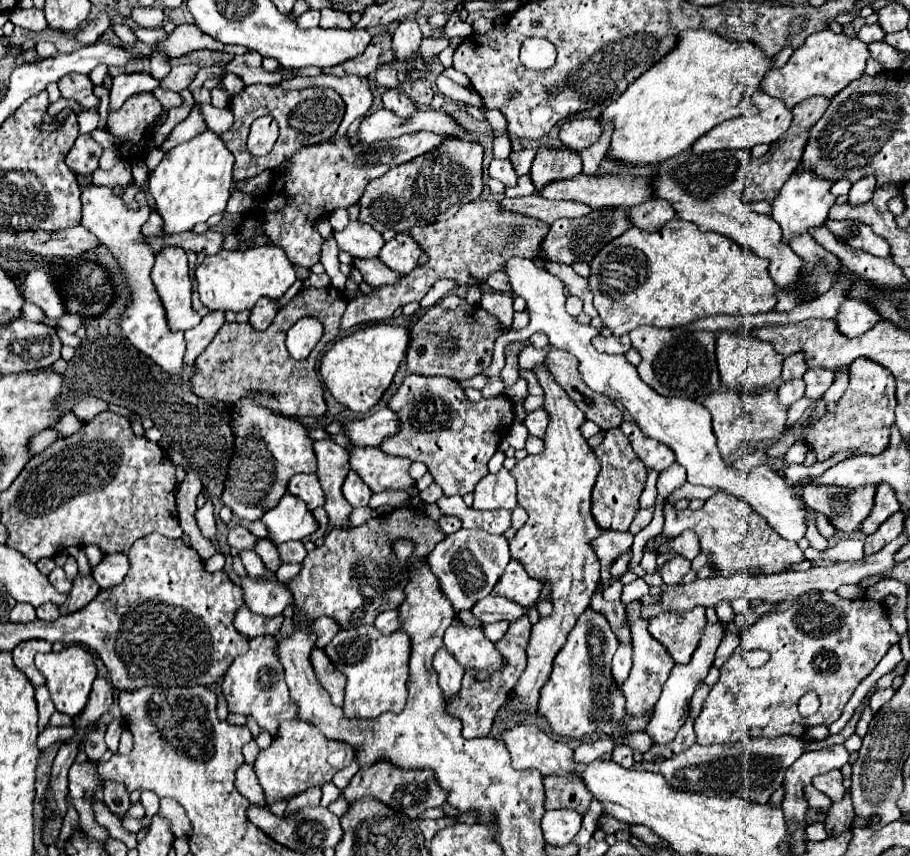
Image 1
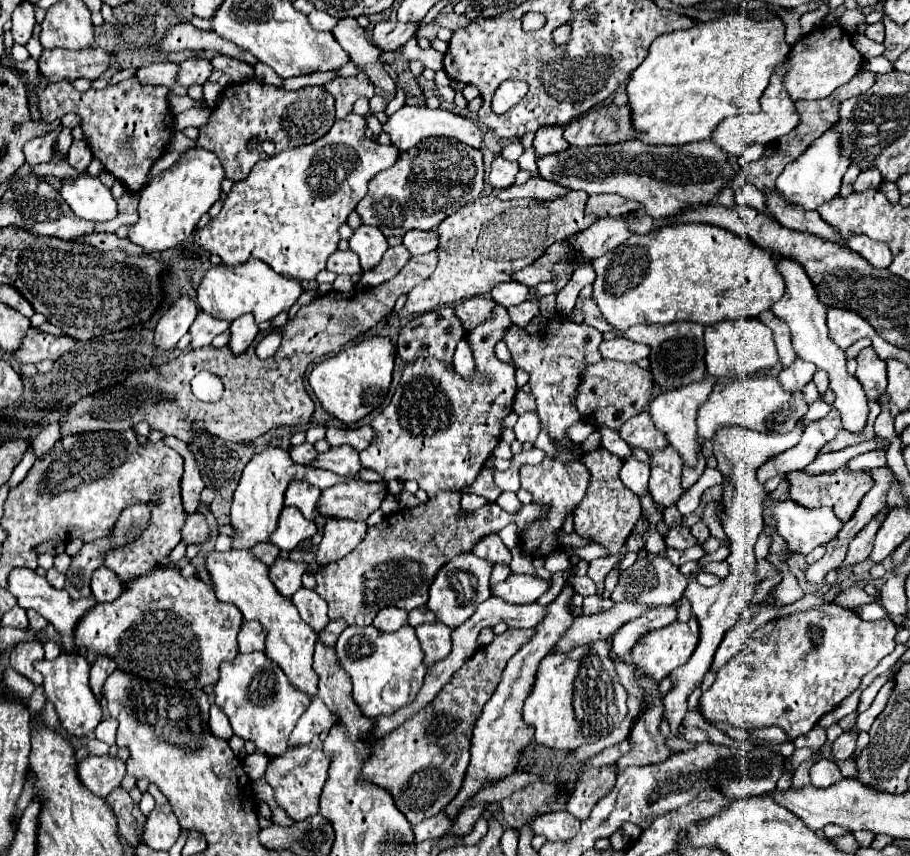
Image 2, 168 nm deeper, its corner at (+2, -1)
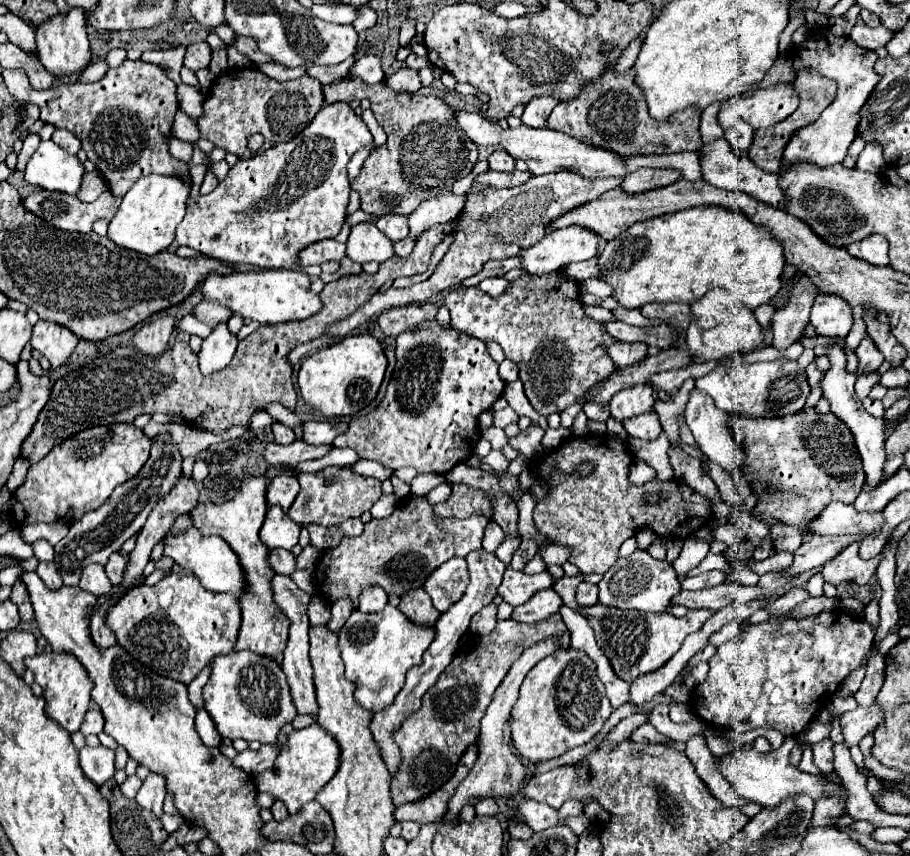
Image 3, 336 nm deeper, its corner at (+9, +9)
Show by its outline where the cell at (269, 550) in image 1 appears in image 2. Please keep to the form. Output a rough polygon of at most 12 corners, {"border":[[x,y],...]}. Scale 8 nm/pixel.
{"border":[[276,558],[270,580],[284,596],[302,586],[306,562]]}

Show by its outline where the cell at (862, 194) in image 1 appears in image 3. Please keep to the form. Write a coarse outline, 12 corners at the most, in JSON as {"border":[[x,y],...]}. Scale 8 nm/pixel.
{"border":[[877,142],[865,144],[857,168],[861,172],[885,170],[883,148]]}

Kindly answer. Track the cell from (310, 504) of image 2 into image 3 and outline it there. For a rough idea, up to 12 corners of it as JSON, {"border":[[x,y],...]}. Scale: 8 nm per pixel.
{"border":[[277,474],[267,484],[265,500],[283,512],[299,492],[295,476]]}

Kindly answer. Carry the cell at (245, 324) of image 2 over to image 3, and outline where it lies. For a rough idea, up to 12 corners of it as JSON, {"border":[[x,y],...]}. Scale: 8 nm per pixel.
{"border":[[227,324],[213,328],[197,354],[201,374],[231,362],[237,336]]}

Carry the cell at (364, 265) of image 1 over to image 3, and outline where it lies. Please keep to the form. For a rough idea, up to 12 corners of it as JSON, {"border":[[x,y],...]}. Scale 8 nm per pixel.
{"border":[[319,240],[303,248],[299,266],[341,260],[345,244]]}

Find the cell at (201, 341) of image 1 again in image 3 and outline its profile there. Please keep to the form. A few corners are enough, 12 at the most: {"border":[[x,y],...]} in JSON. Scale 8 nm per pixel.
{"border":[[203,300],[195,318],[215,328],[233,312],[219,302]]}

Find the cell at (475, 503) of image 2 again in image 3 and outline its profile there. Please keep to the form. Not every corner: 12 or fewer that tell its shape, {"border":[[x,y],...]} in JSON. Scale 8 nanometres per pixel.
{"border":[[445,482],[427,494],[431,504],[445,502],[451,486]]}

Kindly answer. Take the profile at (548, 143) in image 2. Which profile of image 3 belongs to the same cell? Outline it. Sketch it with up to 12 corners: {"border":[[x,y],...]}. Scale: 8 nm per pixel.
{"border":[[537,96],[525,104],[521,122],[543,128],[559,104],[551,96]]}

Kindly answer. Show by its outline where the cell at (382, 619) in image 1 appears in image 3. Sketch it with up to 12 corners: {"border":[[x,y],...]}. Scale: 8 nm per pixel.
{"border":[[379,586],[365,588],[359,596],[361,612],[381,612],[387,594]]}

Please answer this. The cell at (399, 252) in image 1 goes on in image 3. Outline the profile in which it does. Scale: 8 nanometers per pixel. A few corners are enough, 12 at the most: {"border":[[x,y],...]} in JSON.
{"border":[[467,196],[425,200],[411,216],[411,238],[461,214]]}

